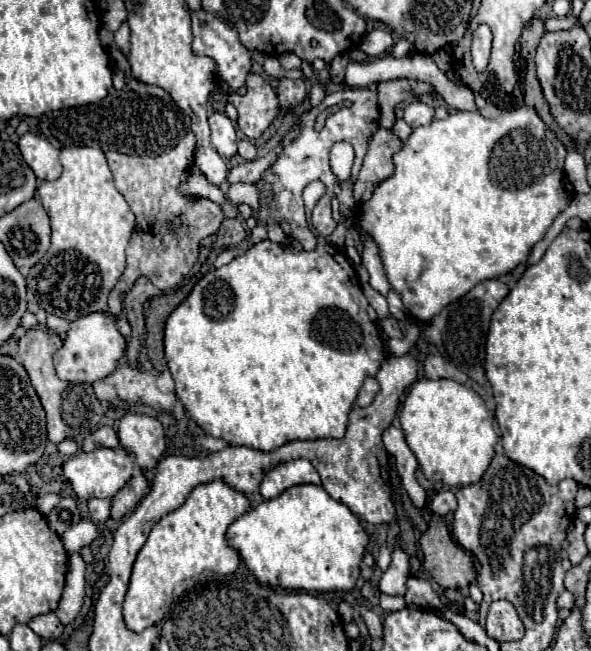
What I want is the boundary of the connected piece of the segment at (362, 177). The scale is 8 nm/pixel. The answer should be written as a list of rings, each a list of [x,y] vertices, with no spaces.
[[[378,129],[370,143],[368,153],[364,157],[364,165],[358,173],[358,179],[354,183],[354,199],[356,203],[366,203],[372,197],[372,191],[378,183],[392,177],[394,163],[392,157],[396,151],[402,149],[402,141],[388,129]]]

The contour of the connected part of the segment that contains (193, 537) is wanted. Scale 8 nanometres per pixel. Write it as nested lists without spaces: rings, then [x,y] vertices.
[[[216,479],[216,481],[194,487],[182,507],[164,515],[152,527],[148,541],[144,543],[144,547],[140,549],[140,553],[134,561],[130,587],[128,587],[128,593],[124,599],[124,621],[126,621],[128,629],[140,633],[146,627],[156,625],[164,617],[164,613],[170,609],[172,601],[178,599],[186,589],[192,589],[192,585],[196,585],[198,579],[216,577],[216,575],[232,575],[240,565],[240,555],[236,549],[232,549],[228,545],[226,529],[234,519],[244,515],[250,507],[252,507],[250,499],[242,491],[232,489],[228,483],[224,483],[224,479]]]

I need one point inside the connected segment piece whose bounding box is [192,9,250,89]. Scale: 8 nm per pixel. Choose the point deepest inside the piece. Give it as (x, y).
(211, 37)

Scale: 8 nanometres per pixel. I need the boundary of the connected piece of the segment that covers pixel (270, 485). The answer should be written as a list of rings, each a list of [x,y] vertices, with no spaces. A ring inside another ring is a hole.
[[[294,459],[284,465],[274,467],[272,471],[268,471],[268,475],[264,475],[264,479],[260,483],[260,495],[264,499],[272,499],[272,497],[278,497],[288,487],[302,485],[302,483],[320,485],[320,475],[312,467],[310,461]]]

